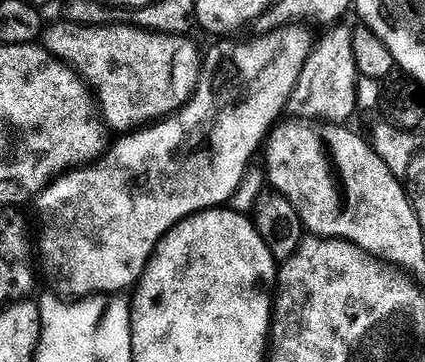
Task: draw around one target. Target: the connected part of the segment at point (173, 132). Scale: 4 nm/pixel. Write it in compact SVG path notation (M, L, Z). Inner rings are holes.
M251 42L238 46L226 45L218 54L208 54L206 66L198 77L198 90L191 95L187 105L185 102L169 117L123 136L126 138L119 145L111 144L101 159L85 167L75 167L55 177L41 193L37 194L38 217L42 220L42 265L46 268L47 279L59 289L57 290L59 294L70 299L81 299L95 295L118 295L126 291L122 289L129 290L137 286L139 279L142 278L142 272L146 270L146 262L149 261L155 247L169 229L176 227L186 217L193 217L195 213L202 213L205 209L225 206L231 200L237 189L241 187L247 170L251 168L250 160L253 159L254 152L257 149L259 152L275 124L271 117L266 117L266 89L270 89L270 77L266 77L266 69L270 69L274 61L278 61L278 57L270 57L270 61L266 61L266 49L254 49Z

